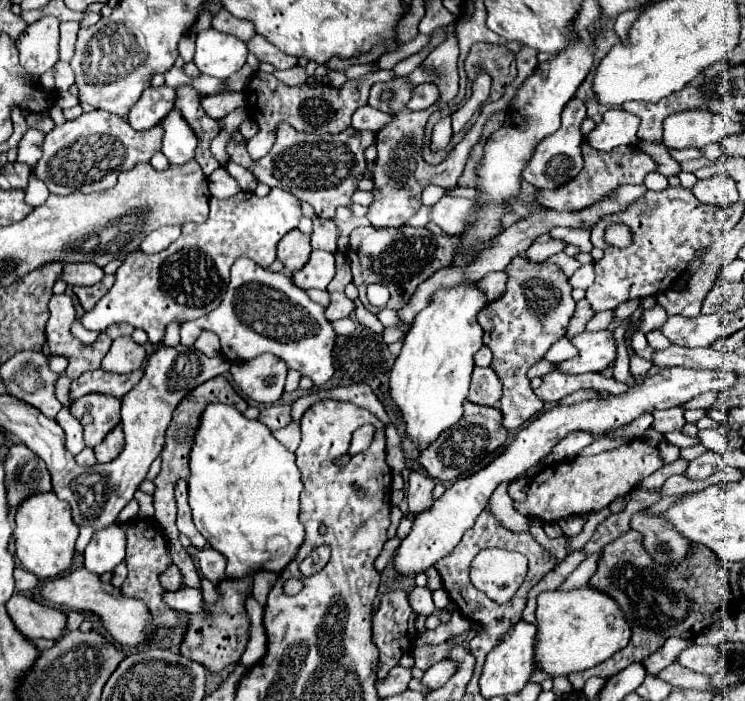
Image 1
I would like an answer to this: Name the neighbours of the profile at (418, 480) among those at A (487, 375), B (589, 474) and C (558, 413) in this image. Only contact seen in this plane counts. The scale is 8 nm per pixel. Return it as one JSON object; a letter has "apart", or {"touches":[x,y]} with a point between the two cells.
{"A":"apart","B":"apart","C":{"touches":[425,510]}}

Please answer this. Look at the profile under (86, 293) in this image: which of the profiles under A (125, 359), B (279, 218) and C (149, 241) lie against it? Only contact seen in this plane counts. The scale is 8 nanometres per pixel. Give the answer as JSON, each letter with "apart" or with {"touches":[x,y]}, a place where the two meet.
{"A":"apart","B":{"touches":[103,295]},"C":"apart"}

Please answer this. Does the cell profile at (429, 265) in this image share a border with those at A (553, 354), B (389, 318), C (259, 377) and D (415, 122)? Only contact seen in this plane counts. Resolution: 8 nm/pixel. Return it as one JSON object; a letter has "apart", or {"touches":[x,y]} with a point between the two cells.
{"A":"apart","B":{"touches":[392,309]},"C":"apart","D":{"touches":[387,227]}}

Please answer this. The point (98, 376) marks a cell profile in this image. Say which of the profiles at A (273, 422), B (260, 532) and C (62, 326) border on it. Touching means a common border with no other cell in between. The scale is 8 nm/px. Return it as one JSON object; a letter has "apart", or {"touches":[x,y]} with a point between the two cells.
{"A":"apart","B":"apart","C":{"touches":[85,372]}}

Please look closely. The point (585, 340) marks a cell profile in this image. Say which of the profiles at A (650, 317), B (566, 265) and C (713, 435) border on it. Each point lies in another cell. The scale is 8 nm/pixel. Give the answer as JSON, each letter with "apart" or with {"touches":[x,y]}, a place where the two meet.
{"A":"apart","B":"apart","C":"apart"}

